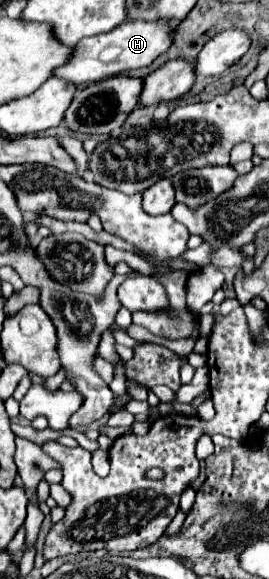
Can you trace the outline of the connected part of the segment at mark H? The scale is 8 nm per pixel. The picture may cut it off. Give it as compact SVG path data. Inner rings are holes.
M126 21L118 25L114 31L100 33L94 37L84 37L74 47L74 53L70 55L70 61L58 69L54 69L52 77L64 79L68 83L76 83L78 89L84 89L92 83L98 83L102 79L120 75L130 69L146 67L150 65L160 53L168 49L168 43L172 41L172 31L176 29L176 23L170 21Z

